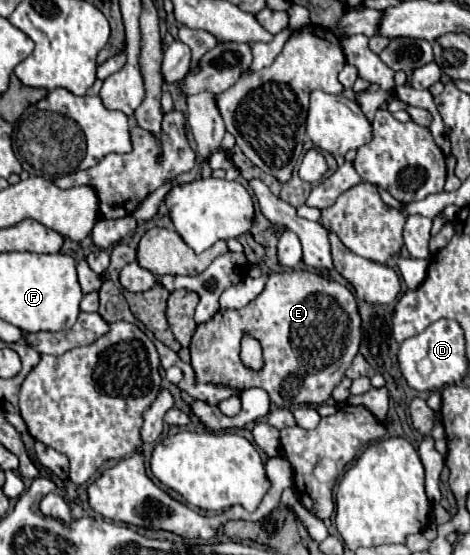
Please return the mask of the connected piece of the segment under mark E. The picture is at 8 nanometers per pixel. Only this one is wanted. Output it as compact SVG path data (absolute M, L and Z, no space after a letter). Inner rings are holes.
M287 271L287 273L271 273L265 289L259 297L247 303L241 309L219 309L211 321L201 323L195 329L191 339L191 367L195 371L195 379L199 383L227 385L233 389L251 389L259 387L269 393L269 399L277 407L291 405L321 405L331 397L333 387L343 379L347 367L359 351L361 343L361 317L357 311L355 295L335 281L329 281L311 271ZM249 335L261 343L263 349L263 369L253 371L245 367L239 359L241 339Z

